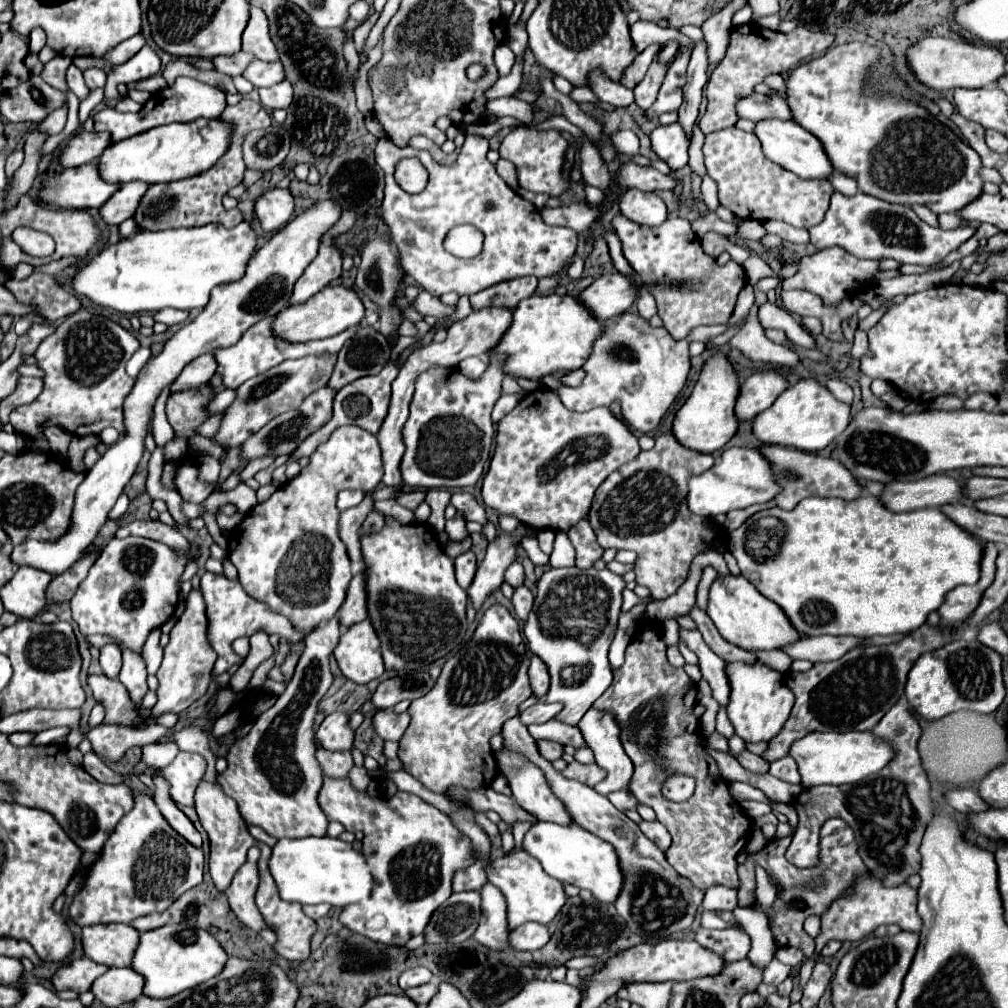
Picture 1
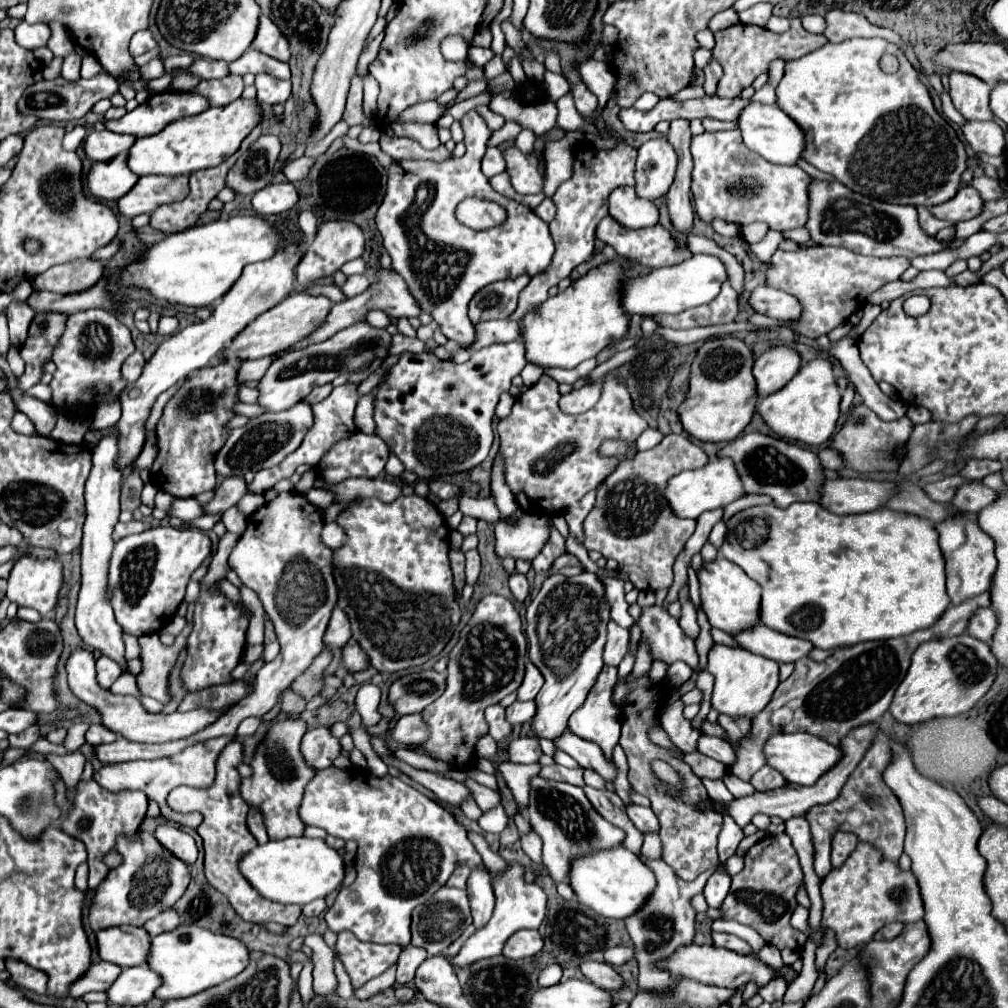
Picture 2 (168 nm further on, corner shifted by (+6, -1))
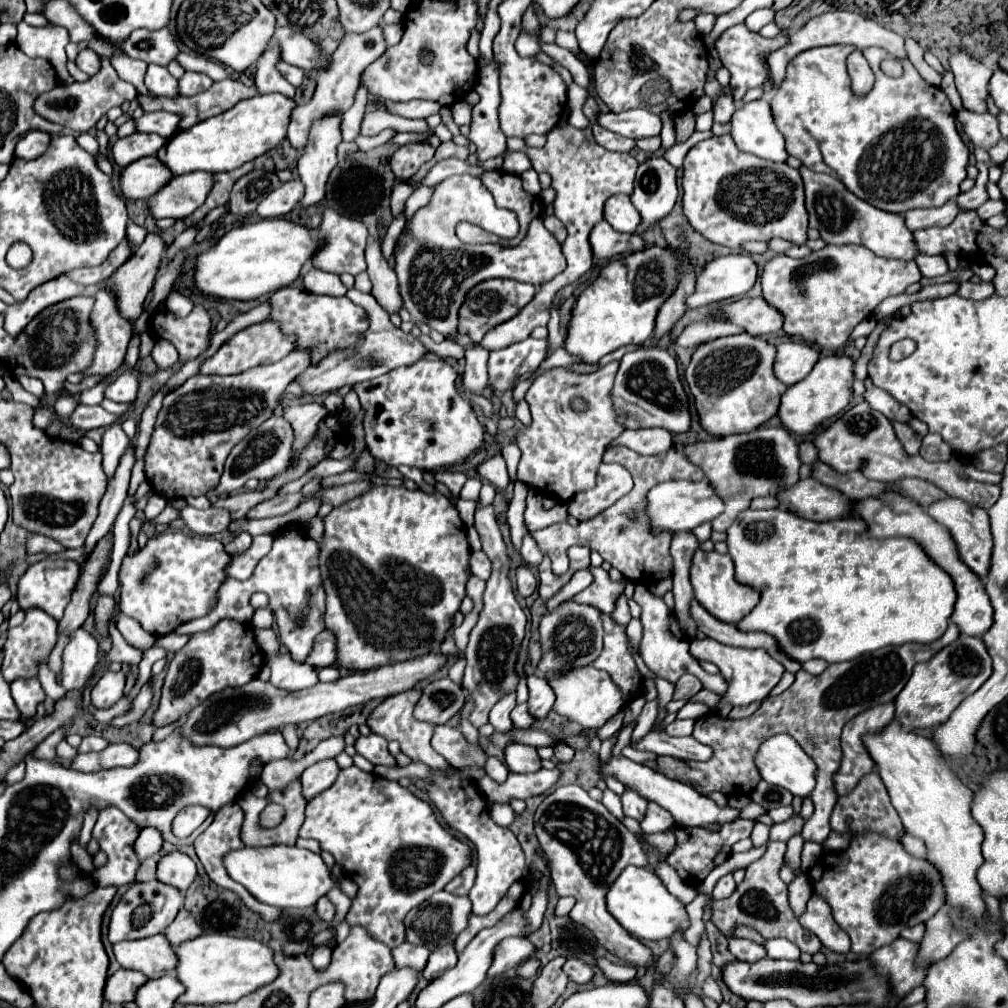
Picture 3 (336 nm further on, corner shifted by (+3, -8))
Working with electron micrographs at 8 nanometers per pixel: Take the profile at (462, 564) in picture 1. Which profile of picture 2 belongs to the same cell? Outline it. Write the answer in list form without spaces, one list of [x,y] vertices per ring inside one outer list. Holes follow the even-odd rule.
[[[477,549],[467,551],[465,557],[467,557],[467,569],[465,569],[465,573],[467,573],[467,583],[469,583],[469,585],[475,585],[477,577],[479,577],[479,571],[481,571],[479,551],[477,551]]]

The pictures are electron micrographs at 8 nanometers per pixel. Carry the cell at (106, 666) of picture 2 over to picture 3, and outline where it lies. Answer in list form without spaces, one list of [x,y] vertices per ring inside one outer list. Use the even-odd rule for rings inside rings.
[[[108,670],[98,684],[92,688],[92,702],[96,708],[108,708],[112,706],[116,700],[122,698],[124,694],[124,684],[126,684],[126,674],[120,672],[112,672]]]

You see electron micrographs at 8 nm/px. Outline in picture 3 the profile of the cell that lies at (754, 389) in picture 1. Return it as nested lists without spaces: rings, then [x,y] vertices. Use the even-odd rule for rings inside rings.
[[[784,342],[776,348],[776,360],[774,360],[774,376],[786,384],[792,386],[798,380],[806,378],[812,366],[818,360],[818,352],[810,348],[808,344],[800,342]]]

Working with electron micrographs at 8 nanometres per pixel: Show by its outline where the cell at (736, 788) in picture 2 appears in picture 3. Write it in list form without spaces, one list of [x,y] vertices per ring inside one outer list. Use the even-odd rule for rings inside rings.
[[[750,798],[750,804],[746,808],[742,808],[742,816],[744,818],[750,818],[750,820],[758,820],[764,814],[766,814],[766,810],[758,802],[754,802],[752,798]]]

